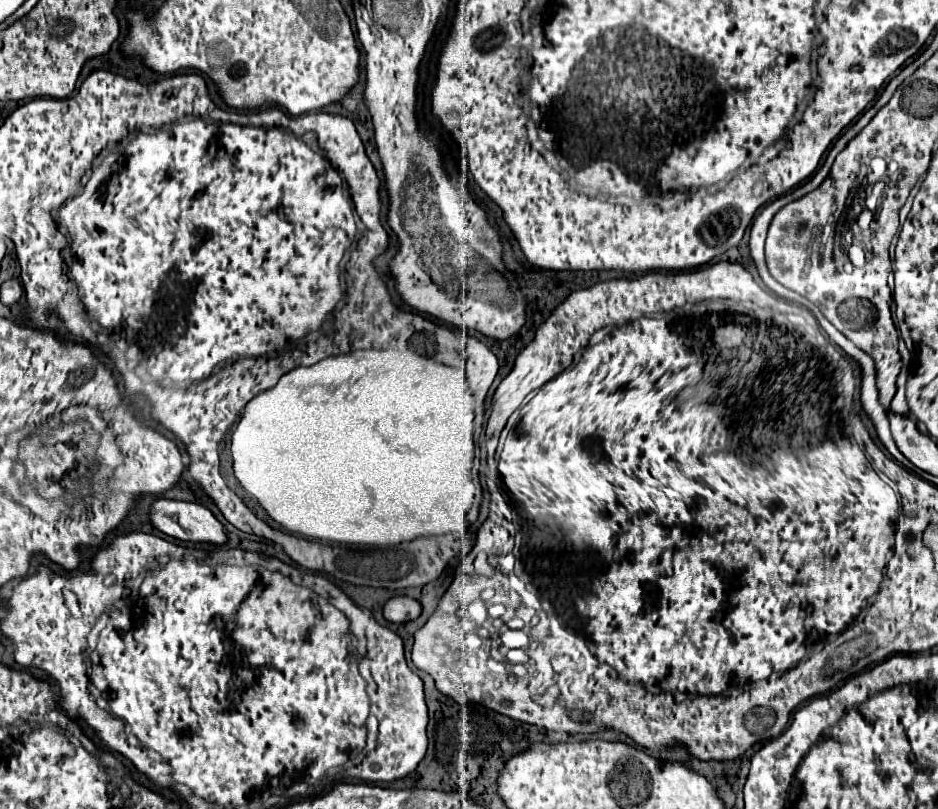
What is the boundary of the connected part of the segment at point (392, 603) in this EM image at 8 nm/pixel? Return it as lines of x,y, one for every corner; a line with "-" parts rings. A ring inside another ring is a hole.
394,596
384,606
384,618
388,622
408,622
416,620
422,612
422,604
410,596

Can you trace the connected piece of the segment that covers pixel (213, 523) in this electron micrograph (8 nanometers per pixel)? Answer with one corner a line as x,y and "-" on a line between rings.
158,498
150,506
150,522
166,536
186,542
212,542
224,544
226,534
214,514
192,502

